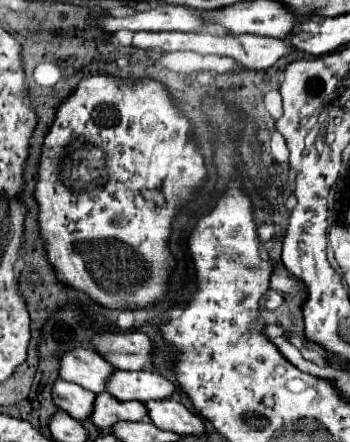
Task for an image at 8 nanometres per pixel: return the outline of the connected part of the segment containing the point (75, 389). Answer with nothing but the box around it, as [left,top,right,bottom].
[54,380,94,420]

